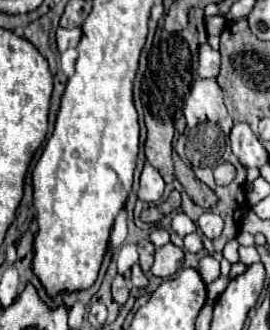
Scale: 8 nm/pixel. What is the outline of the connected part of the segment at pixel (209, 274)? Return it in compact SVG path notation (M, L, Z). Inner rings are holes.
M206 255L206 257L200 259L198 271L200 271L204 283L212 283L212 281L216 281L216 279L220 277L220 263L218 263L214 257Z

